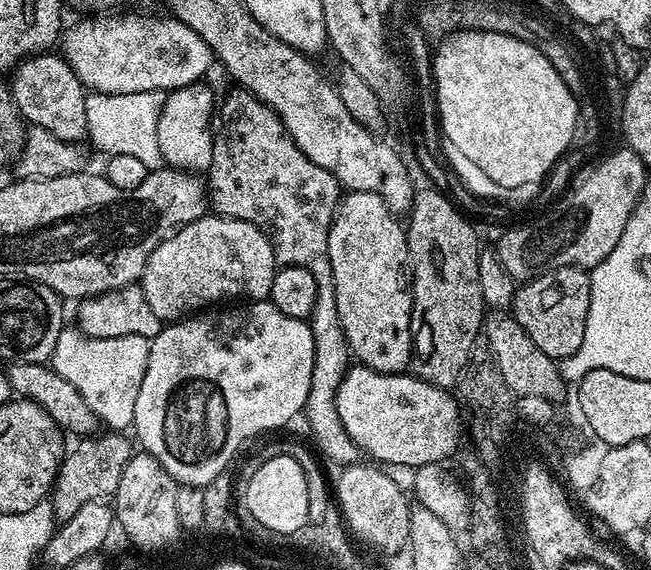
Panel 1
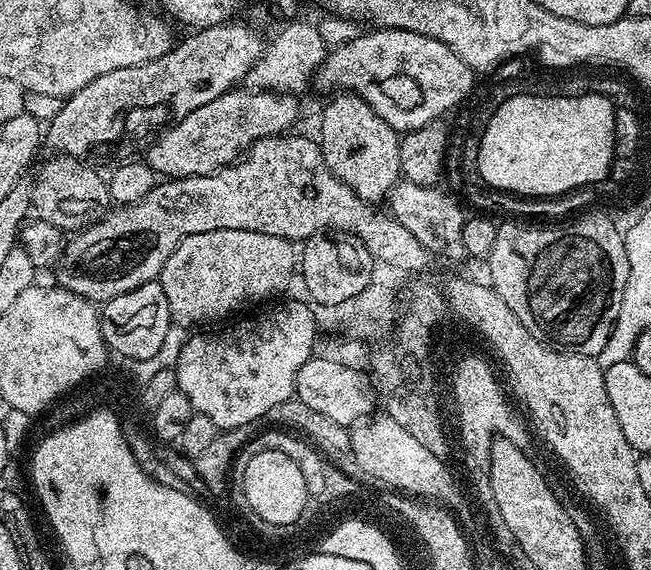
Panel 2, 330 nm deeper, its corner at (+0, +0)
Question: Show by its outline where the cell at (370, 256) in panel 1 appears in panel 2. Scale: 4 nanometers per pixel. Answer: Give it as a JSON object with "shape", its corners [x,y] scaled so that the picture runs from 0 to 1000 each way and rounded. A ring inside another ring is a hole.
{"shape":[[[522,165],[498,189],[492,204],[492,239],[488,251],[501,291],[533,326],[550,347],[567,358],[582,360],[582,351],[594,353],[608,325],[616,321],[614,307],[614,239],[599,223],[553,168],[545,165]]]}

